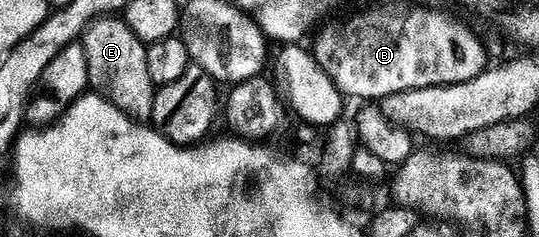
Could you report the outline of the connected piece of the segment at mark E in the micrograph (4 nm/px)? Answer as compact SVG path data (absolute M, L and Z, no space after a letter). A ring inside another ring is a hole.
M101 16L91 22L84 31L82 45L86 52L88 84L93 91L103 94L137 120L151 119L156 91L158 89L150 76L148 46L120 16Z

